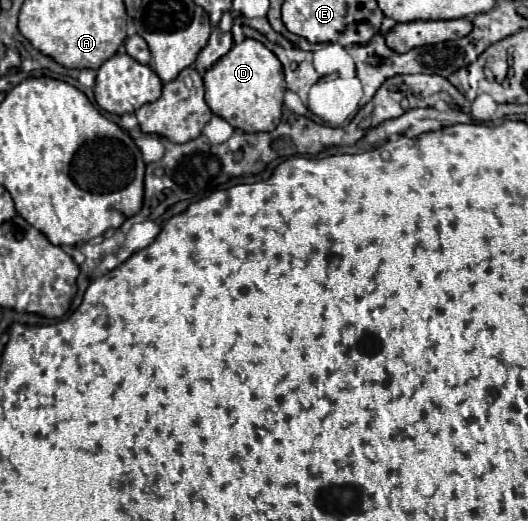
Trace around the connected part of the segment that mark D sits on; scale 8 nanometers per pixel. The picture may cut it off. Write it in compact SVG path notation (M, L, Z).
M247 38L235 44L211 70L205 72L205 102L213 114L231 122L243 132L271 132L282 116L286 82L277 56L261 42Z

